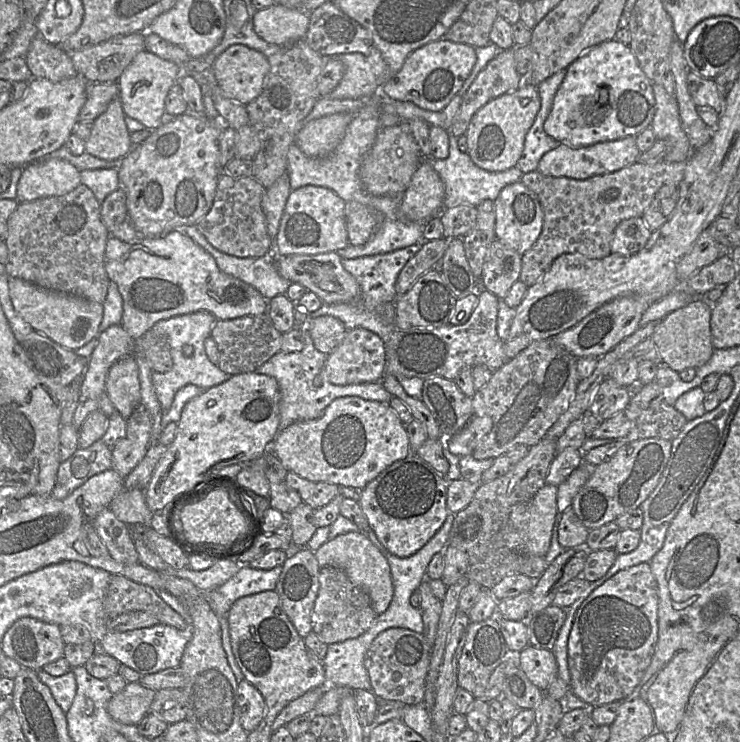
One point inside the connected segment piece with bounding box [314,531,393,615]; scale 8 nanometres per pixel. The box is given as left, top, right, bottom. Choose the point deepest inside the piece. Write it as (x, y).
(353, 552)

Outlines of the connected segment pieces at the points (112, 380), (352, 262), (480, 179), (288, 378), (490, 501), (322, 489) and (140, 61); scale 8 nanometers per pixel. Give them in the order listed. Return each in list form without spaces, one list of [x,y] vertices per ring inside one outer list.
[[[134,356],[115,362],[106,378],[106,393],[116,410],[128,419],[141,403],[139,368]]]
[[[415,244],[385,254],[376,254],[354,259],[342,259],[344,269],[349,272],[359,284],[359,301],[357,303],[323,303],[318,310],[310,314],[310,318],[317,318],[325,315],[333,316],[339,319],[347,330],[355,328],[367,329],[377,334],[386,344],[389,341],[395,326],[388,325],[381,319],[378,308],[386,303],[394,303],[397,297],[395,285],[399,273],[408,260],[415,255],[420,248],[421,244]]]
[[[449,132],[449,154],[445,159],[429,157],[421,161],[421,163],[429,162],[444,184],[442,209],[460,204],[477,207],[484,200],[494,201],[505,186],[521,180],[524,173],[517,166],[498,172],[490,172],[479,168],[466,152],[459,149],[457,139],[458,137]]]
[[[302,329],[302,332],[305,338],[305,346],[301,351],[279,351],[254,371],[258,374],[272,376],[278,382],[281,393],[279,431],[295,422],[309,421],[320,417],[324,410],[337,398],[356,396],[365,400],[389,403],[393,396],[381,382],[352,385],[323,383],[320,387],[315,387],[314,379],[320,374],[328,354],[324,354],[315,348],[308,330]]]
[[[544,437],[531,446],[527,455],[505,475],[479,484],[472,501],[455,513],[448,545],[468,555],[469,568],[466,576],[469,581],[491,589],[508,575],[524,574],[537,580],[544,573],[548,566],[544,557],[511,550],[506,546],[503,535],[513,506],[528,502],[546,484],[547,473],[556,454],[557,439]]]
[[[291,471],[287,472],[286,482],[289,487],[299,493],[303,502],[314,510],[327,505],[339,494],[337,484],[312,482]]]
[[[146,49],[139,52],[117,80],[125,115],[141,122],[147,129],[160,127],[162,116],[166,112],[165,100],[169,90],[182,77],[180,65],[183,64],[164,60]]]

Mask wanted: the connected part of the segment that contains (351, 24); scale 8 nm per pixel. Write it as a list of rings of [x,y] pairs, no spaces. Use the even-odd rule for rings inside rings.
[[[326,2],[309,13],[306,43],[323,57],[348,53],[368,53],[374,46],[368,30],[343,13],[333,2]]]

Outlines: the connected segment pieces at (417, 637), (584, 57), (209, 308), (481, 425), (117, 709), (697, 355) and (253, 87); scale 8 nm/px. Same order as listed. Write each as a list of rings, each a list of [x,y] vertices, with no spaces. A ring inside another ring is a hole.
[[[388,628],[381,632],[371,643],[364,658],[372,692],[376,697],[380,701],[422,705],[431,648],[432,644],[422,633],[407,628]]]
[[[612,39],[589,48],[567,67],[543,128],[561,144],[584,147],[636,137],[651,128],[654,114],[653,83],[639,67],[630,46]]]
[[[176,228],[158,238],[139,238],[135,244],[124,242],[111,235],[105,249],[105,269],[110,281],[117,284],[123,299],[121,325],[135,340],[158,321],[177,315],[205,311],[218,320],[230,320],[261,315],[268,310],[268,300],[259,291],[222,272],[213,256],[189,237],[182,228]]]
[[[474,415],[463,429],[447,438],[449,451],[457,456],[471,455],[481,439],[491,431],[492,425],[491,417]]]
[[[139,681],[127,683],[125,688],[114,694],[108,702],[107,712],[112,719],[125,725],[138,725],[149,713],[150,705],[155,696],[154,690],[144,687]]]
[[[696,298],[658,322],[651,339],[664,364],[680,373],[688,368],[699,368],[710,360],[714,352],[710,327],[711,314],[712,304],[702,298]]]
[[[242,44],[227,48],[212,65],[224,96],[245,106],[261,93],[269,69],[267,56]]]

